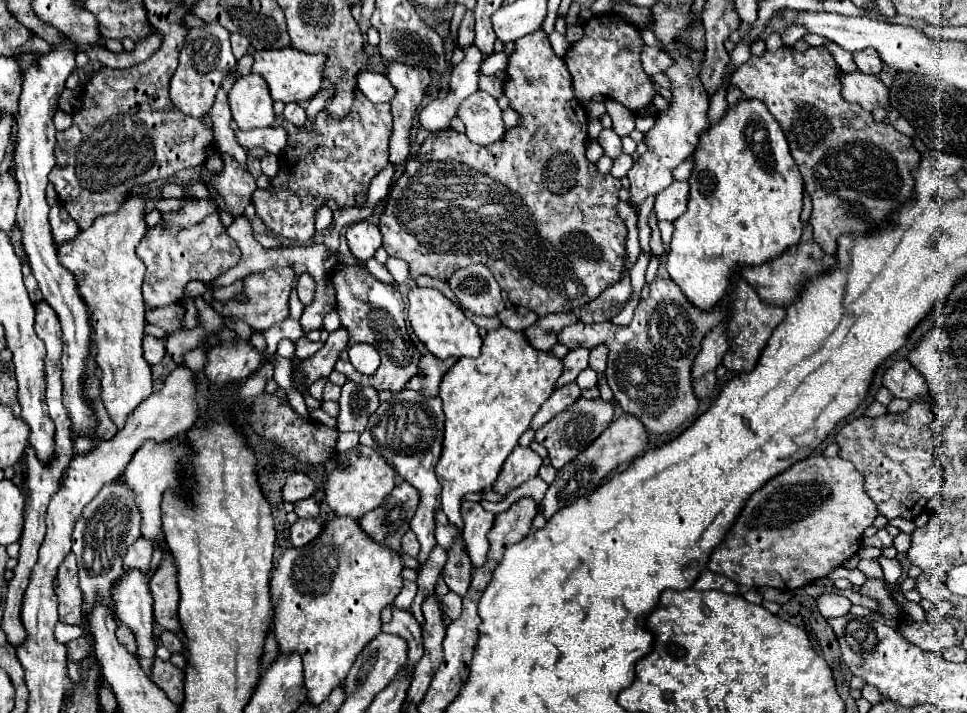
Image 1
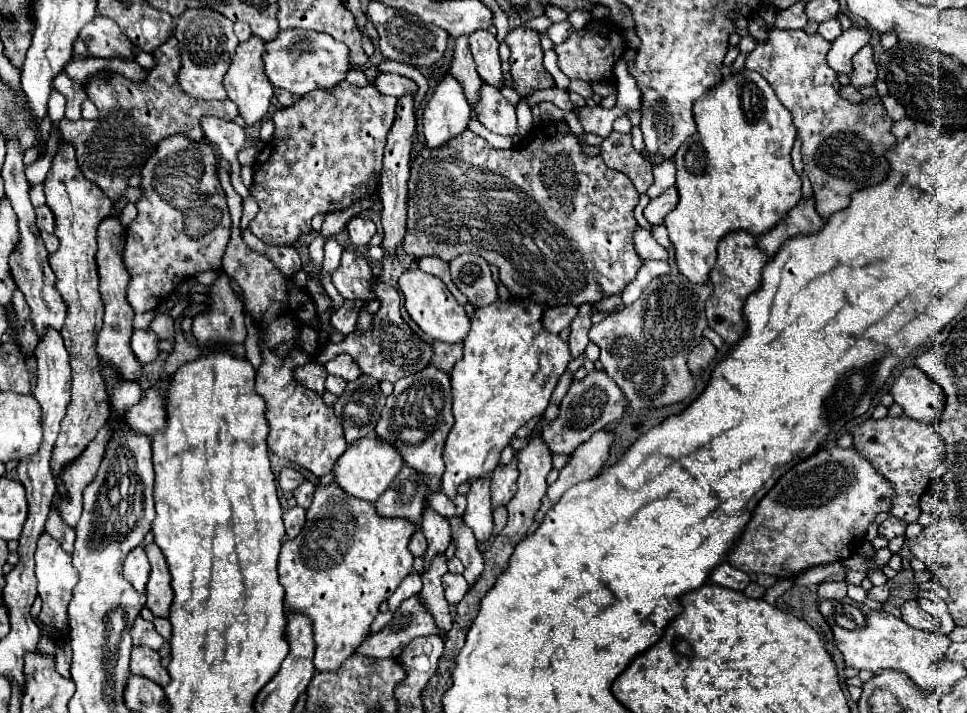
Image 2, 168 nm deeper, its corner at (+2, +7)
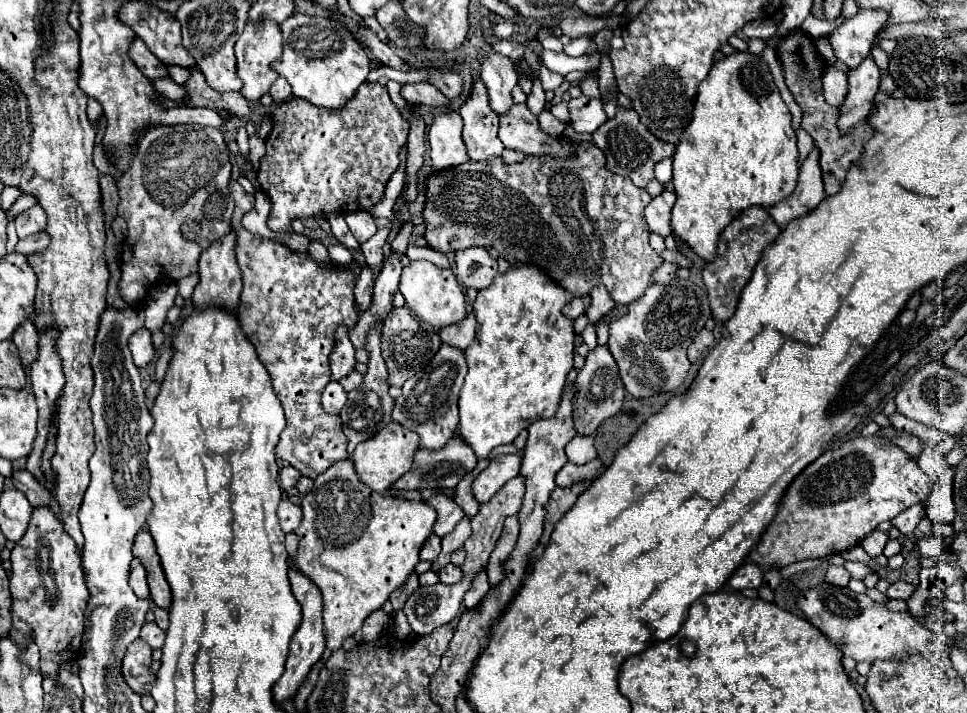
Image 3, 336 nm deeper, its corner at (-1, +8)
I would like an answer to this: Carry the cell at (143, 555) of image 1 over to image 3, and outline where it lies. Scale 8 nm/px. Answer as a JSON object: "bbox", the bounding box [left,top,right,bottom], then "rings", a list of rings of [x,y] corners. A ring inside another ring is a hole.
{"bbox":[129,560,149,598],"rings":[[[131,560],[131,572],[129,572],[129,586],[139,598],[149,598],[149,588],[147,588],[147,576],[145,570],[141,568],[139,560]]]}

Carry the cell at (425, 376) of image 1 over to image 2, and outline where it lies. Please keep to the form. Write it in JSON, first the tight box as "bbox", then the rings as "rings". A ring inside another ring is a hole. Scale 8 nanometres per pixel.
{"bbox":[430,341,462,373],"rings":[[[434,341],[434,355],[430,359],[430,365],[434,365],[438,371],[450,373],[454,363],[462,357],[462,343],[458,345],[446,345],[442,341]]]}

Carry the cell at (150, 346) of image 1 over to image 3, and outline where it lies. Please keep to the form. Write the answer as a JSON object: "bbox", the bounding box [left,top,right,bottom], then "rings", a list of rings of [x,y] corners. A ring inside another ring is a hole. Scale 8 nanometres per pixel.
{"bbox":[129,328,153,368],"rings":[[[139,328],[131,338],[129,338],[129,350],[133,354],[133,362],[137,368],[147,366],[153,360],[153,344],[151,344],[151,332],[147,328]]]}

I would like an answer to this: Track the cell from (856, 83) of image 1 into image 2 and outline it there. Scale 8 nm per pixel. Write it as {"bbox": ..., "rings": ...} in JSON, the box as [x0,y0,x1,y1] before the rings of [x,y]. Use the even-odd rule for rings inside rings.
{"bbox":[826,27,870,77],"rings":[[[860,27],[848,29],[838,39],[834,39],[832,49],[828,51],[828,57],[826,57],[828,65],[836,73],[844,73],[850,77],[852,75],[852,57],[856,55],[858,49],[868,45],[868,41],[870,41],[870,33],[866,29],[860,29]]]}

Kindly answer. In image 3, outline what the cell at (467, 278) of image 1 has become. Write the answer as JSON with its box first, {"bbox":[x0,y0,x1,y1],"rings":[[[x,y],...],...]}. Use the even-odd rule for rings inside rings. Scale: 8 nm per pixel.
{"bbox":[455,246,497,290],"rings":[[[471,246],[455,254],[457,280],[465,288],[483,290],[497,276],[497,260],[483,246]]]}

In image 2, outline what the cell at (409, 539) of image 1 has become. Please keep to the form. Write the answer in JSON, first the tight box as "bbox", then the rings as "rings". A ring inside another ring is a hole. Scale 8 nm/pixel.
{"bbox":[408,529,426,557],"rings":[[[420,529],[414,533],[414,537],[410,537],[408,549],[410,549],[410,553],[412,553],[414,557],[422,557],[422,553],[424,553],[424,549],[426,549],[426,537],[422,535]]]}

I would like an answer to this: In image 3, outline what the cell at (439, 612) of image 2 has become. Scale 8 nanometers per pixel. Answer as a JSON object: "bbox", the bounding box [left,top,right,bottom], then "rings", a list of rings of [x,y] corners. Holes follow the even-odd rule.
{"bbox":[433,516,471,572],"rings":[[[463,516],[463,520],[455,526],[455,530],[443,538],[443,550],[441,554],[437,556],[437,560],[433,562],[433,570],[439,572],[445,564],[449,564],[449,558],[451,558],[451,552],[455,552],[457,548],[463,546],[463,542],[471,536],[471,520],[469,516]]]}

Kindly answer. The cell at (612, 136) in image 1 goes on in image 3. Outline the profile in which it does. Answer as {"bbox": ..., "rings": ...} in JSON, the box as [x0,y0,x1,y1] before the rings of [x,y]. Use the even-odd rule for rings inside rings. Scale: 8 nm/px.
{"bbox":[567,96,607,134],"rings":[[[579,96],[579,98],[571,98],[567,106],[569,106],[569,116],[571,116],[571,128],[575,132],[593,134],[607,120],[601,100]]]}

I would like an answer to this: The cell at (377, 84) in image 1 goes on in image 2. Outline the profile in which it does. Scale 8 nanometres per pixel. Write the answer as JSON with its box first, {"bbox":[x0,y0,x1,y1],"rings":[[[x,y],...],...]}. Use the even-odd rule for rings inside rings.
{"bbox":[372,71,418,97],"rings":[[[380,71],[374,77],[372,85],[378,89],[378,93],[392,95],[392,97],[402,97],[406,93],[416,93],[418,91],[418,85],[412,79],[406,79],[406,77],[396,75],[396,73],[384,73],[384,71]]]}

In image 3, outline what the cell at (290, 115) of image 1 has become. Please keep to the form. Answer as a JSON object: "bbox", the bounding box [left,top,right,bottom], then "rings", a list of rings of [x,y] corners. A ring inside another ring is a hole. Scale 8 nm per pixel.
{"bbox":[269,78,293,102],"rings":[[[277,78],[269,90],[269,94],[273,96],[275,102],[285,102],[285,100],[291,100],[293,94],[291,94],[291,88],[289,88],[289,82],[285,78]]]}

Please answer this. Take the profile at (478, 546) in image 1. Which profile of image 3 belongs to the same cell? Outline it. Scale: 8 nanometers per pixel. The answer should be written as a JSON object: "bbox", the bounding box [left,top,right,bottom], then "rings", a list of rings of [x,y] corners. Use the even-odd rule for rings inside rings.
{"bbox":[473,454,521,502],"rings":[[[505,454],[491,460],[491,464],[473,482],[473,494],[477,502],[489,500],[497,490],[505,486],[507,480],[519,474],[519,468],[521,468],[521,456],[517,454]]]}

